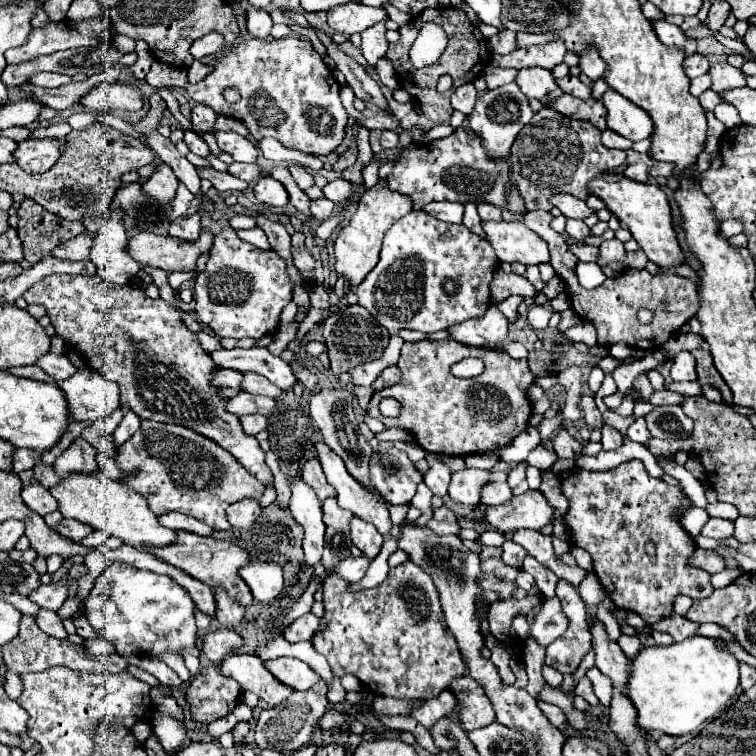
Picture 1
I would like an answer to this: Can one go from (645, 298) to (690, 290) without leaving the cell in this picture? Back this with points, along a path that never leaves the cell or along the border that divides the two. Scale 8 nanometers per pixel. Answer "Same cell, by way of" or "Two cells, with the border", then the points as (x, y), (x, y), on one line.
Same cell, by way of (645, 299)

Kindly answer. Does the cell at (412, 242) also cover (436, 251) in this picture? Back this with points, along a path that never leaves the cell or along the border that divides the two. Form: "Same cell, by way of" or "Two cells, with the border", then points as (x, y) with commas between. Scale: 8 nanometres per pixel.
Same cell, by way of (427, 252)

